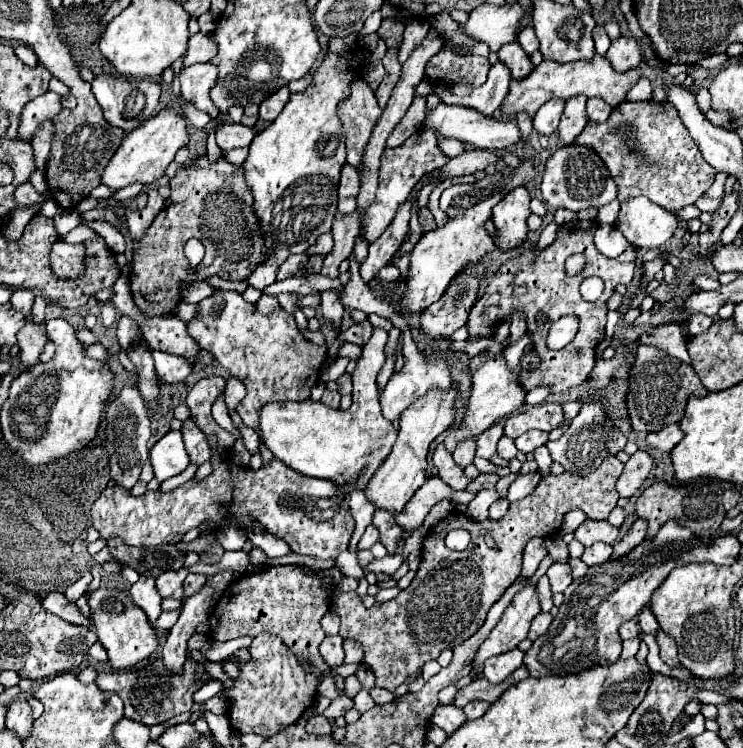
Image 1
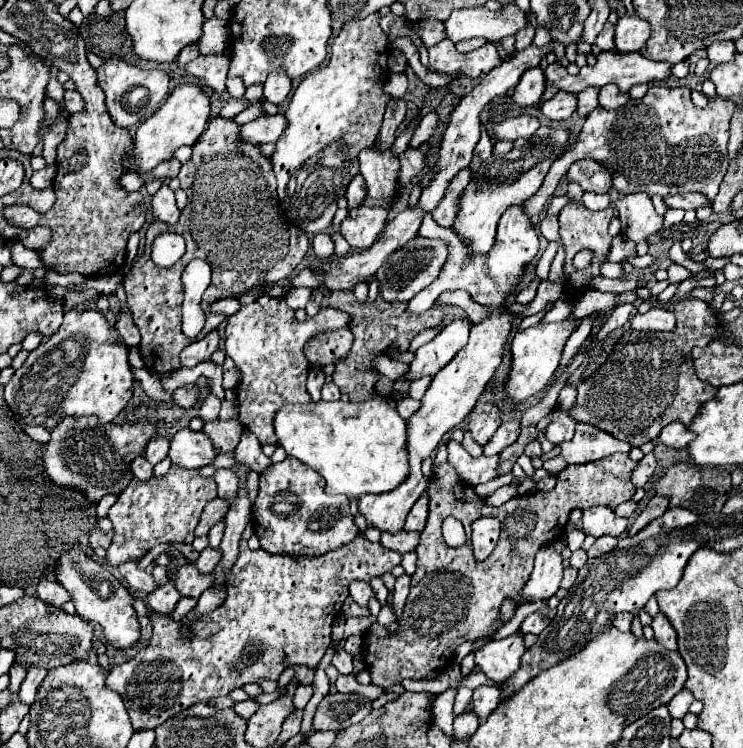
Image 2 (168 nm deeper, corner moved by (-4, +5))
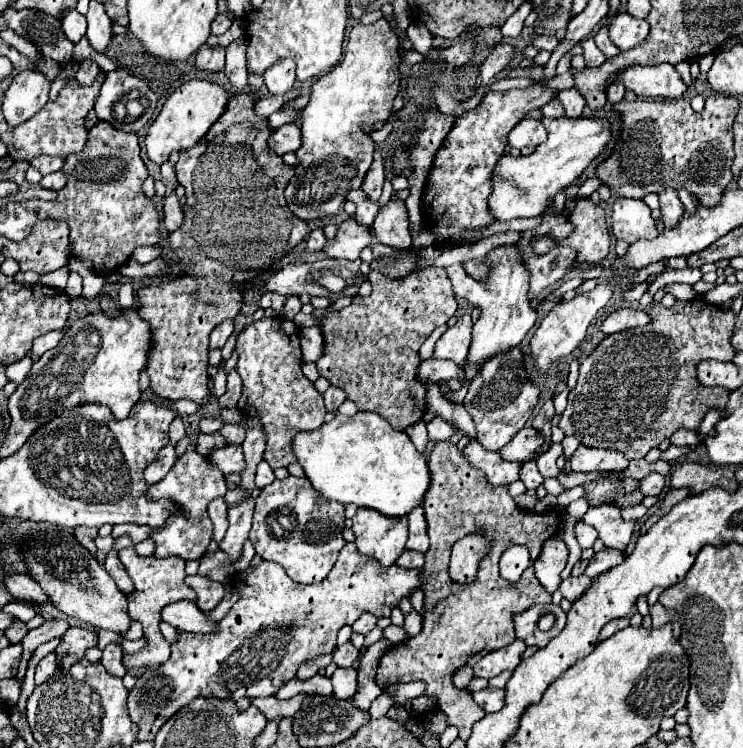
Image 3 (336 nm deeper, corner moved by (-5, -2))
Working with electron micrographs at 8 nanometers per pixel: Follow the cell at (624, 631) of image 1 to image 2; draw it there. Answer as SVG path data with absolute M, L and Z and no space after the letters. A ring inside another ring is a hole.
M619 613L619 615L613 619L613 627L617 627L617 629L623 631L623 633L631 631L631 623L633 623L633 613Z

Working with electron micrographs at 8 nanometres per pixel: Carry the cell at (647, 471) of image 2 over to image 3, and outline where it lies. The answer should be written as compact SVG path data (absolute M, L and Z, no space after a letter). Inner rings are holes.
M658 472L648 474L648 476L640 482L640 490L642 490L642 494L652 494L652 496L662 494L664 486L666 486L666 478L664 478L662 474L658 474Z

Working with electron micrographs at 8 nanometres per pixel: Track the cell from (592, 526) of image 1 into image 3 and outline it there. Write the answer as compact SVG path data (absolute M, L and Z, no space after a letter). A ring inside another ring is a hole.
M604 502L604 506L590 506L582 522L594 526L600 534L600 540L608 548L616 550L624 550L634 532L634 522L622 520L620 508L612 506L612 502Z

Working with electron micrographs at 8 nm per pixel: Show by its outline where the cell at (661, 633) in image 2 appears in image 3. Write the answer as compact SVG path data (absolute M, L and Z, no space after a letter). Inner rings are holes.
M656 602L654 606L650 606L650 616L652 616L652 626L654 626L654 628L660 628L660 626L664 626L666 622L670 622L670 612L668 612L668 608L660 606L658 602Z

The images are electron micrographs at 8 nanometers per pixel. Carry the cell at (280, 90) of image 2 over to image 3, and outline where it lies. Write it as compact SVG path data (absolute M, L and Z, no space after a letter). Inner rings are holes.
M284 58L280 62L274 62L266 72L264 72L264 84L268 86L270 94L286 94L292 90L296 80L296 64L290 58Z

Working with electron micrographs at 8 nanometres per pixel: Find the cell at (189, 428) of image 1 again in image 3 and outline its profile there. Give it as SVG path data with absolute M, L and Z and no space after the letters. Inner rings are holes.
M226 424L222 426L220 434L228 440L228 444L242 444L244 442L244 426L242 424Z

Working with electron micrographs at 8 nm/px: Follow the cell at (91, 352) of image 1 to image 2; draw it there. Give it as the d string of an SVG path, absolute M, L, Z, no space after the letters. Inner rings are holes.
M131 367L131 373L133 377L143 385L145 393L151 395L153 399L159 399L159 401L171 401L171 395L163 391L163 387L159 385L159 375L155 375L153 371L149 369L137 369L137 367Z

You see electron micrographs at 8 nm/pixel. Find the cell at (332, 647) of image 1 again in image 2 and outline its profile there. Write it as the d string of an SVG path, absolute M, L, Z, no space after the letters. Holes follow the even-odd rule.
M339 647L339 649L335 651L335 655L333 655L333 665L335 665L335 667L339 669L339 673L343 673L343 675L351 673L351 669L353 669L351 655L347 655L347 651L343 651L343 647Z

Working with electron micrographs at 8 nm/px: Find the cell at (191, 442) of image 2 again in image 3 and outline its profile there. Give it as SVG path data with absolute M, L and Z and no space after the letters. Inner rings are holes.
M226 446L220 450L214 450L212 456L208 456L208 462L216 468L220 468L224 474L230 472L240 472L244 470L244 454L242 454L242 446Z

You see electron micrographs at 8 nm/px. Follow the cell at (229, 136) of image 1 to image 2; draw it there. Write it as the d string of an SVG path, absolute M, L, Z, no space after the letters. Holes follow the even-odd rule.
M281 113L265 115L265 117L259 117L255 121L249 121L249 123L241 125L239 137L243 137L243 141L251 143L251 145L275 143L285 127L287 127L287 121Z

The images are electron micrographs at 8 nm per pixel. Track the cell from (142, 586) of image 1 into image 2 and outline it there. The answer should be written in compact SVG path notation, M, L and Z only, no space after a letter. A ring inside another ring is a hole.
M155 567L153 579L157 583L157 589L147 593L147 605L157 613L171 613L175 609L175 603L181 597L179 591L169 583L165 575L165 567Z

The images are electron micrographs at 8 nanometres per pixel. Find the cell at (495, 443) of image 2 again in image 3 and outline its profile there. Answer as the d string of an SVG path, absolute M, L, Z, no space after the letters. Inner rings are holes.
M526 426L500 450L500 454L504 460L528 462L528 460L536 460L542 454L542 446L544 446L544 436L532 426ZM528 454L536 454L536 456L528 456Z

